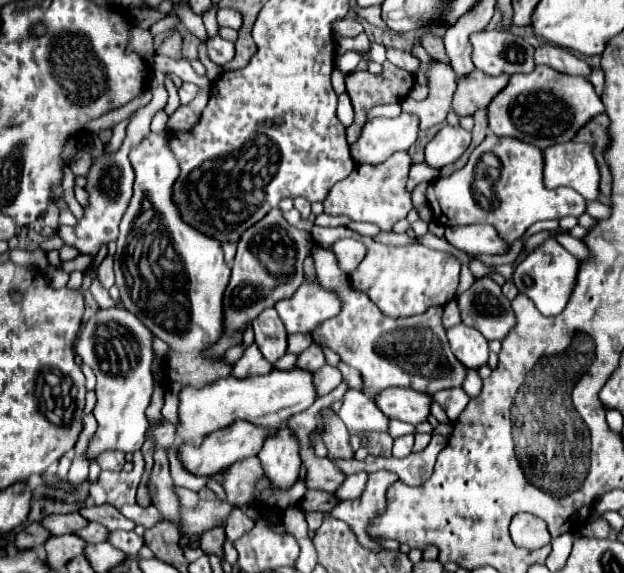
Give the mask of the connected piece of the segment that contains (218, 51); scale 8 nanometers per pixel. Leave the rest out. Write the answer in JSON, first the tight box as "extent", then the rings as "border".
{"extent":[207,35,235,65],"border":[[[215,35],[215,37],[207,39],[207,51],[209,51],[211,61],[215,61],[217,65],[225,65],[233,59],[235,45],[231,41],[225,41],[219,35]]]}

